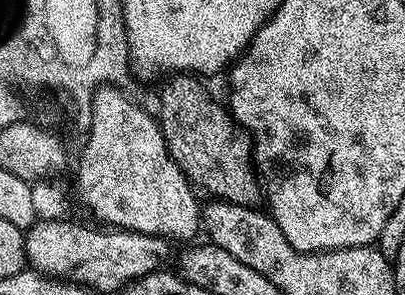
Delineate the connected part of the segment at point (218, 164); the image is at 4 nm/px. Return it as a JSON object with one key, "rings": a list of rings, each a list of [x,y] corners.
{"rings":[[[176,73],[165,79],[158,122],[172,160],[182,168],[189,183],[213,191],[217,200],[253,206],[255,199],[261,198],[262,187],[254,170],[249,136],[236,135],[238,127],[231,114],[212,100],[195,74]]]}

